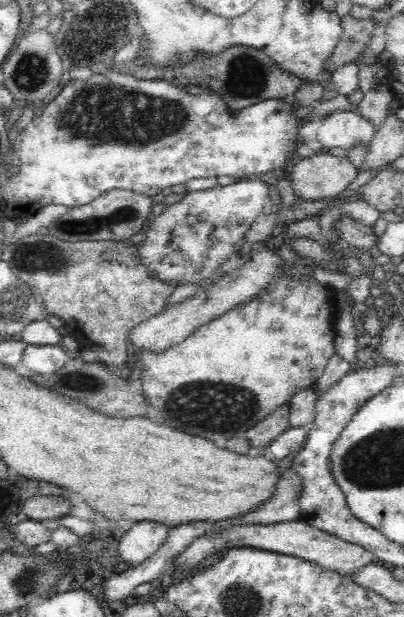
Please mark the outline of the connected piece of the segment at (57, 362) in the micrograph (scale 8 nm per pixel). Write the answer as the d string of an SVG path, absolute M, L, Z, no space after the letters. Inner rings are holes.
M26 345L22 355L22 364L36 374L45 377L60 370L68 360L69 353L62 351L57 345Z

